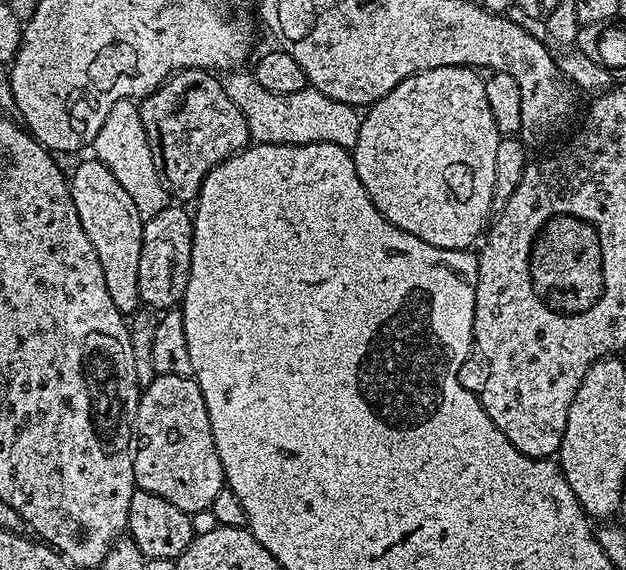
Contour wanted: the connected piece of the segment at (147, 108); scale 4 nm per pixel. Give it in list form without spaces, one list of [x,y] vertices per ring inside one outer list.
[[[198,67],[170,75],[150,95],[143,96],[138,108],[159,178],[175,201],[198,200],[205,177],[218,163],[238,155],[251,139],[241,109],[229,101],[222,82]]]

